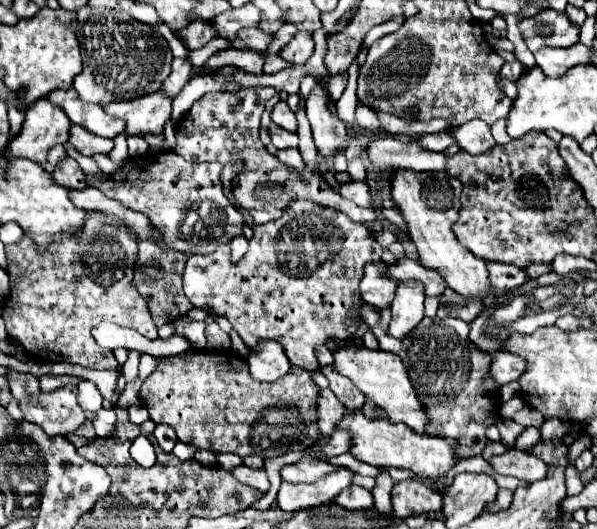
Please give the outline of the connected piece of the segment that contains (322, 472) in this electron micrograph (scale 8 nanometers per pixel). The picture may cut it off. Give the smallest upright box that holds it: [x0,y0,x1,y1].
[280,458,334,482]

